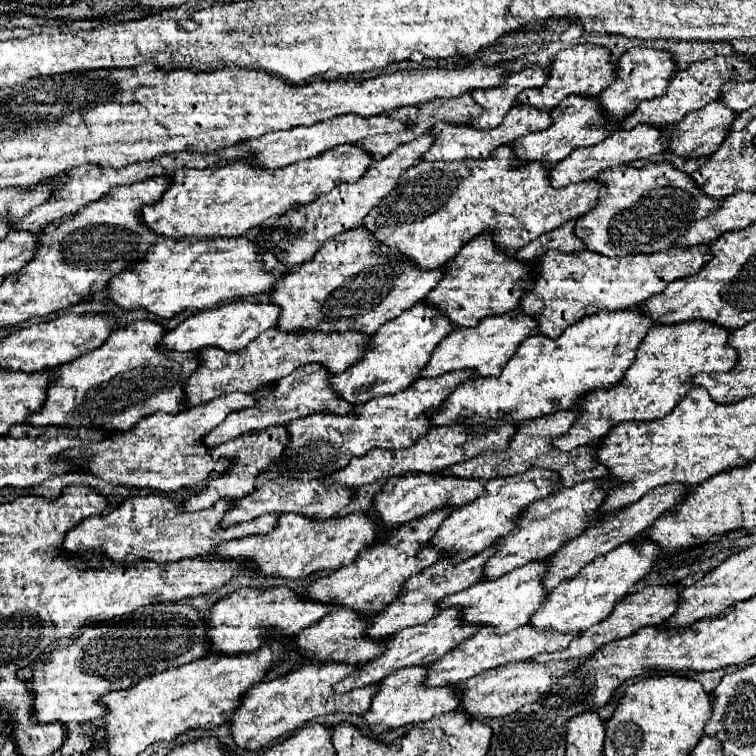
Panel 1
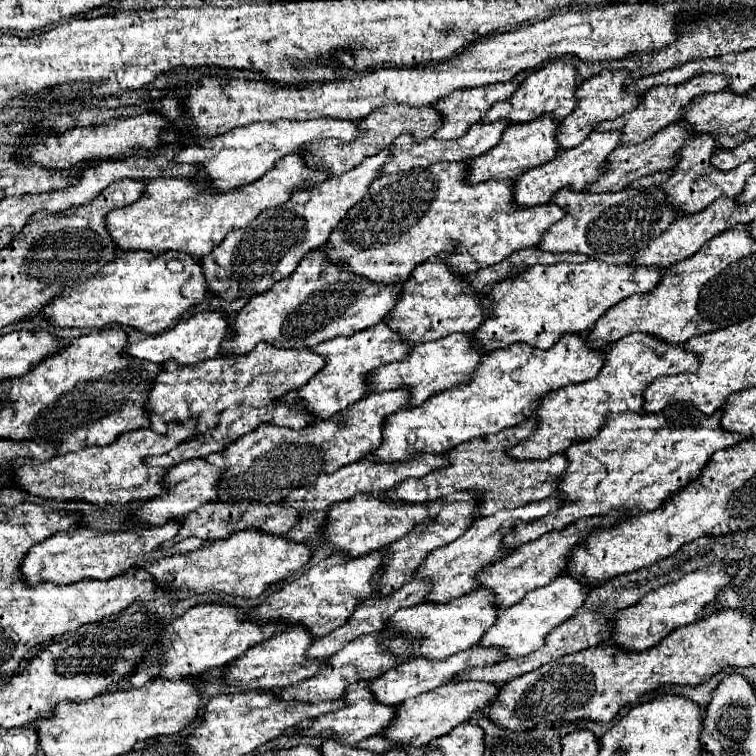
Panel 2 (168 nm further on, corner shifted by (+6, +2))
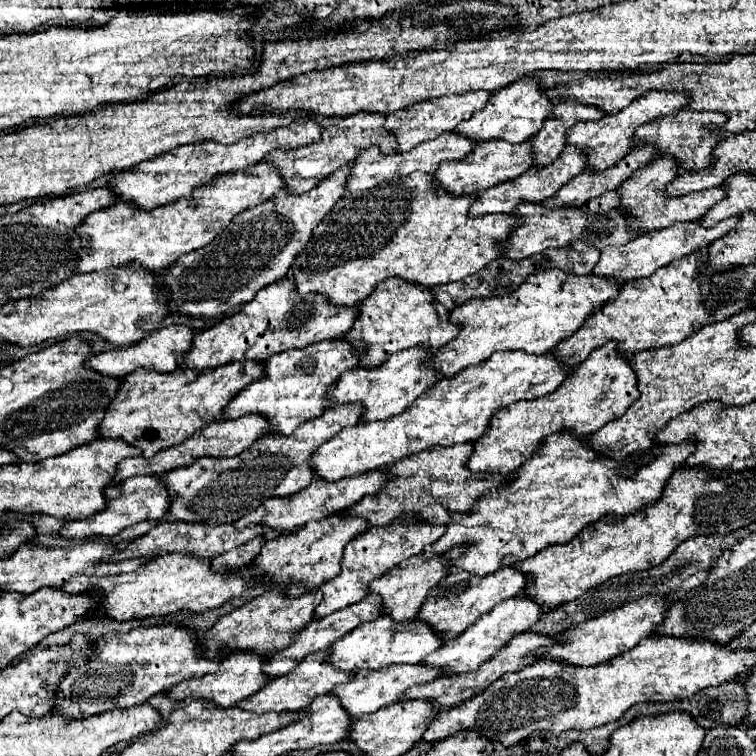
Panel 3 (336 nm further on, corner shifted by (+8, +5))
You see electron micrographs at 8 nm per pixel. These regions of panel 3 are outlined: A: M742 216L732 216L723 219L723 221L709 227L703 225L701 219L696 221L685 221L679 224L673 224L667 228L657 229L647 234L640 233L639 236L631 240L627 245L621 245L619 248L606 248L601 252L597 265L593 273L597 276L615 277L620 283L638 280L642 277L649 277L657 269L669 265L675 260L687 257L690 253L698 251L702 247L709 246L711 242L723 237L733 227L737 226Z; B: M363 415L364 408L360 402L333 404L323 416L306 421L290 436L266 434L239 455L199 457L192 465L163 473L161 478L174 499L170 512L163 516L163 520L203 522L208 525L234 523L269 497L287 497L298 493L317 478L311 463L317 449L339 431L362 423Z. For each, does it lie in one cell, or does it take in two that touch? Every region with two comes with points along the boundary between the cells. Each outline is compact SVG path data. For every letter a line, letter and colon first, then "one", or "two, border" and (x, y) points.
A: one
B: one

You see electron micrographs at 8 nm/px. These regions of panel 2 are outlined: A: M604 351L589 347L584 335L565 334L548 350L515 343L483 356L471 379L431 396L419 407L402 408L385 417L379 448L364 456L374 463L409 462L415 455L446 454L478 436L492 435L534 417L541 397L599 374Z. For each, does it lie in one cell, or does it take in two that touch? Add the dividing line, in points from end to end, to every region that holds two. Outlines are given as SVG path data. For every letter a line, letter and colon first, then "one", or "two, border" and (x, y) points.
A: one

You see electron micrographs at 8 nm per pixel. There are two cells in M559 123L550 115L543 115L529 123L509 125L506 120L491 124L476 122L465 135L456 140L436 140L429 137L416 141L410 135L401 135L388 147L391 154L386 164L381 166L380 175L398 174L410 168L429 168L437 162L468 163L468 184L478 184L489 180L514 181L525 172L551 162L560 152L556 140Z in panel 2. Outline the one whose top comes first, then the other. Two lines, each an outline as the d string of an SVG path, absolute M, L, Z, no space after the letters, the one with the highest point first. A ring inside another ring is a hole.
M543 115L529 123L513 124L504 129L501 140L491 150L468 160L468 184L478 184L489 180L514 181L525 172L551 162L560 152L556 140L559 123L550 115Z
M499 120L491 124L476 122L465 135L456 140L436 140L436 138L429 137L423 141L414 142L410 135L401 135L389 145L388 150L390 151L391 159L381 166L380 175L398 174L415 167L429 168L429 166L437 162L467 162L472 158L476 158L476 156L485 154L493 146L497 145L507 126L509 126L509 122L506 122L506 120Z

